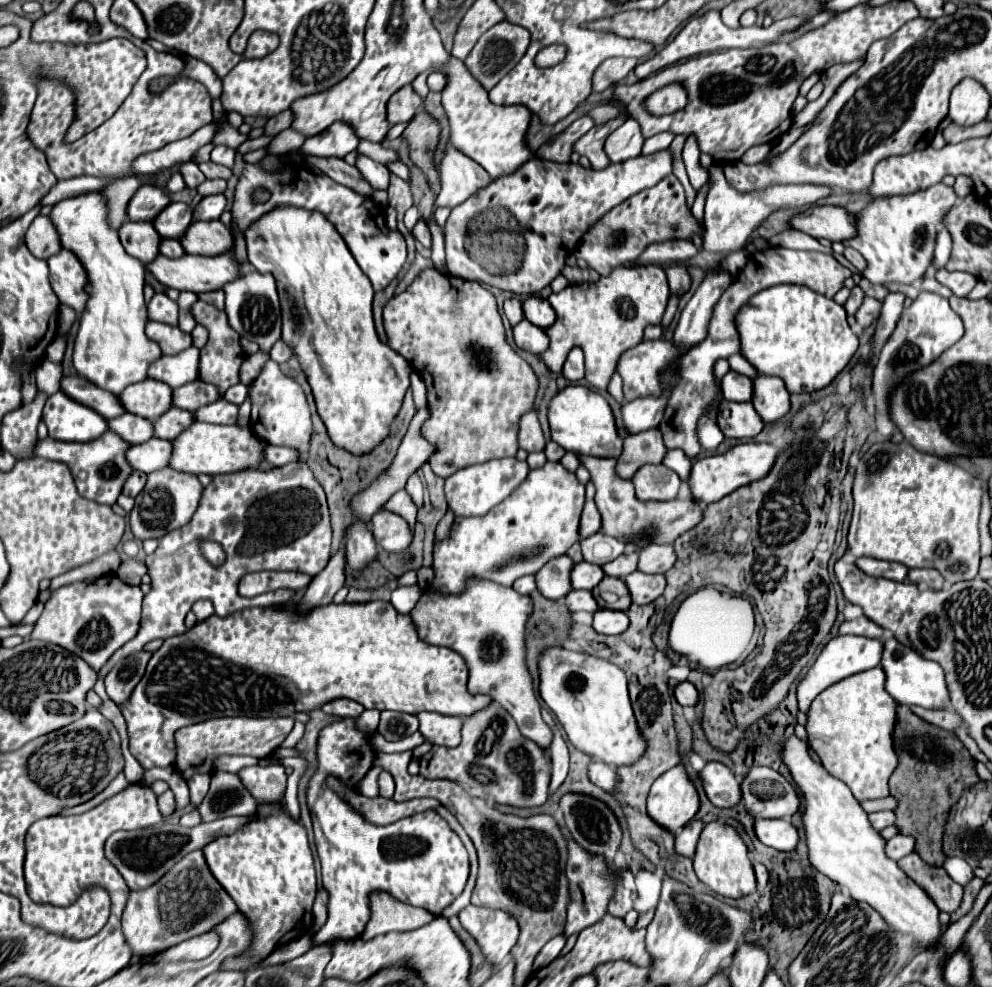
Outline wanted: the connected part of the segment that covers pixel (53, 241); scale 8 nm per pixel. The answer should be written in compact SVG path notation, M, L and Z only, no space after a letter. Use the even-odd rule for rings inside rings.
M36 216L26 232L26 246L28 250L42 260L48 260L56 252L60 252L60 238L54 230L48 216Z

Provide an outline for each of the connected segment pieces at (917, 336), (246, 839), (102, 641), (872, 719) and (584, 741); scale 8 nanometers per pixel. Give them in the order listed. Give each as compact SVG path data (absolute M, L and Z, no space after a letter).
M922 290L918 294L918 298L908 308L902 310L902 316L896 324L896 330L892 332L892 336L884 344L882 354L876 362L872 390L876 392L876 400L878 400L876 406L880 408L880 412L888 412L888 396L890 396L892 388L904 376L908 376L912 370L924 368L926 364L936 360L936 356L940 356L944 350L948 350L952 344L956 344L956 340L960 340L962 332L964 332L962 320L956 312L952 312L948 300L938 296L938 294Z
M258 802L254 820L232 836L220 836L202 848L204 860L212 876L228 892L246 916L252 930L252 944L242 956L222 962L222 970L248 970L252 964L270 956L278 946L284 946L312 930L312 904L316 898L314 858L308 846L306 830L300 822L290 818L280 804Z
M112 574L102 576L96 584L74 582L70 586L62 586L46 602L30 638L58 644L82 656L94 670L100 670L118 648L138 634L142 620L142 596L140 586L128 586Z
M880 666L832 684L810 704L806 722L808 744L818 754L822 766L842 780L856 800L888 796L888 778L896 770L892 748L894 714L896 702L884 690L884 670Z
M552 646L540 654L538 672L540 698L556 714L578 750L616 768L634 764L644 754L644 738L638 732L636 718L632 718L626 674L616 664L598 656Z

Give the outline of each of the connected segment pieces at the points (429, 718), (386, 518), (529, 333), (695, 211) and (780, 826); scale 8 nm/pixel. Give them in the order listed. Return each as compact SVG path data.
M422 712L418 714L420 720L420 732L426 738L426 742L434 746L446 746L456 748L460 744L460 730L462 730L462 718L452 718L444 714L432 714Z
M378 510L370 522L376 544L386 552L402 552L410 546L412 532L402 516L388 510Z
M522 320L516 326L512 326L512 334L514 334L516 346L522 350L528 350L532 354L540 354L542 348L548 346L546 332L540 330L538 326L530 324L528 320Z
M704 186L698 194L696 194L696 200L694 200L694 206L692 206L692 216L696 218L696 222L702 226L704 224L704 192L708 190L708 186Z
M754 820L754 832L764 846L788 852L798 844L798 832L788 820Z

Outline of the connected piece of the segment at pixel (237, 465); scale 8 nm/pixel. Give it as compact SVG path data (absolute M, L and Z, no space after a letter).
M196 422L196 424L188 426L184 432L180 432L180 436L176 436L176 440L172 442L172 458L170 458L168 466L178 472L212 474L212 476L258 468L262 462L264 444L266 442L258 440L258 436L254 436L250 428Z

